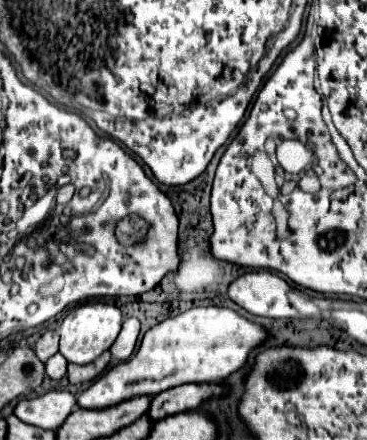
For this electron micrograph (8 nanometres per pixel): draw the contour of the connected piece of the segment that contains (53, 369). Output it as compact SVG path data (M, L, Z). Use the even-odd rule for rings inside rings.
M61 353L53 355L47 363L45 363L45 371L51 379L61 379L65 373L67 373L67 361Z

